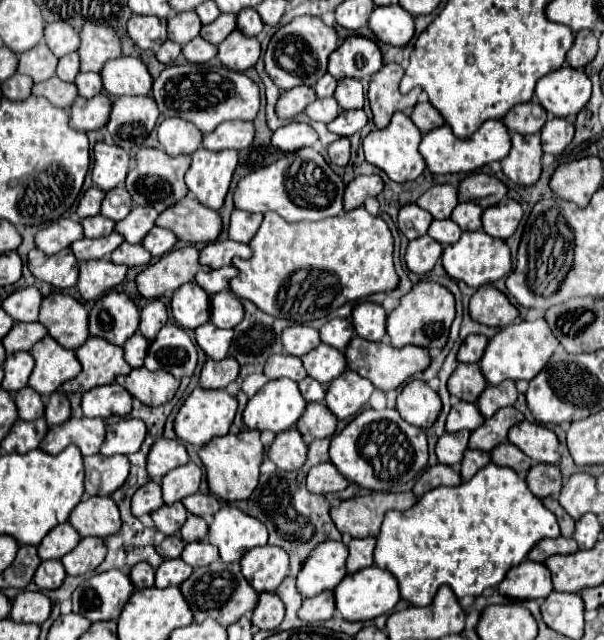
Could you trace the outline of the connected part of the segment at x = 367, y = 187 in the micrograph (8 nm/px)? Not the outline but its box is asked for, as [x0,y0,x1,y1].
[343,174,383,211]

